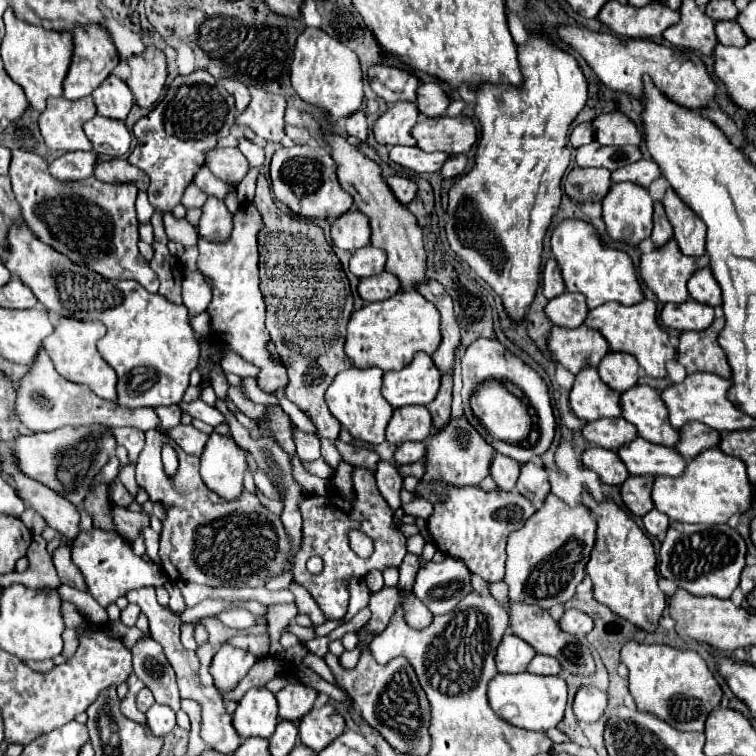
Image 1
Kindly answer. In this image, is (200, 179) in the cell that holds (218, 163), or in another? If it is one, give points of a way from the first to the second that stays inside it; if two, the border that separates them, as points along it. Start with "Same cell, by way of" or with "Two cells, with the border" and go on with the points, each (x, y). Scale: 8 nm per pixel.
Two cells, with the border (205, 165), (209, 168), (210, 173), (213, 173), (215, 177), (221, 179), (223, 182), (226, 182), (227, 184), (232, 184), (236, 187)

